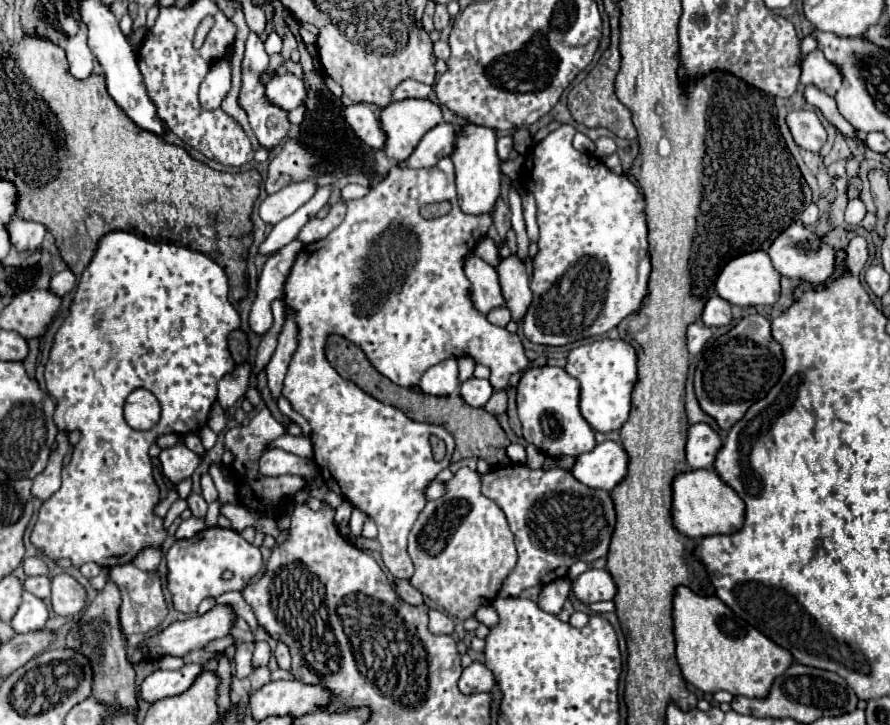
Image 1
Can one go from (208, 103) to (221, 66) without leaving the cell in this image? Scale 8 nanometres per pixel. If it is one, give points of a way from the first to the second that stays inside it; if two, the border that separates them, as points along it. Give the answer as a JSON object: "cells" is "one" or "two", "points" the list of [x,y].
{"cells":"one","points":[[216,87]]}

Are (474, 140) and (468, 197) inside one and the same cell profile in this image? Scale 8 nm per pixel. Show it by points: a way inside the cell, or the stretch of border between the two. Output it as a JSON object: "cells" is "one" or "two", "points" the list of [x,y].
{"cells":"one","points":[[465,191]]}

